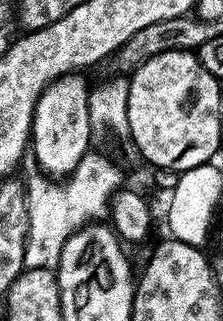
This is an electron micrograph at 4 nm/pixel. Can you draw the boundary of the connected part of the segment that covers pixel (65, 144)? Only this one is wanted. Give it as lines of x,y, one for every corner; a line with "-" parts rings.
69,74
59,76
45,92
40,95
36,103
36,113
32,119
32,139
30,141
31,155
36,155
36,164
41,173
48,178
67,178
72,175
73,170
82,162
84,155
89,152
91,140
94,133
91,128
90,106
88,95
90,84
83,80
83,75

